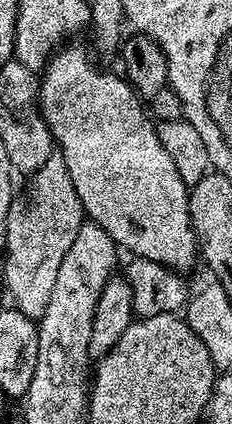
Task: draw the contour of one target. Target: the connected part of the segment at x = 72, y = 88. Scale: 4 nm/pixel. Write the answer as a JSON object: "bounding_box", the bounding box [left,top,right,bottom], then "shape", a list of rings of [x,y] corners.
{"bounding_box":[39,43,197,271],"shape":[[[79,43],[68,44],[66,47],[52,53],[51,59],[47,63],[47,68],[42,70],[41,84],[39,86],[39,108],[47,121],[54,144],[58,146],[63,154],[65,167],[69,167],[69,177],[73,179],[73,187],[77,191],[77,199],[81,199],[84,214],[89,215],[90,220],[94,221],[96,225],[100,225],[115,240],[116,246],[122,247],[124,250],[127,248],[131,255],[156,261],[169,269],[184,271],[183,269],[189,268],[194,261],[197,261],[195,228],[191,226],[191,216],[187,206],[189,186],[181,179],[181,175],[177,175],[177,166],[174,165],[173,159],[169,159],[165,147],[161,147],[161,139],[157,139],[157,131],[155,130],[156,122],[149,116],[144,102],[139,94],[135,92],[134,87],[118,72],[115,72],[116,74],[106,73],[105,70],[98,69],[95,66],[96,58],[89,52],[88,46],[75,44]]]}

